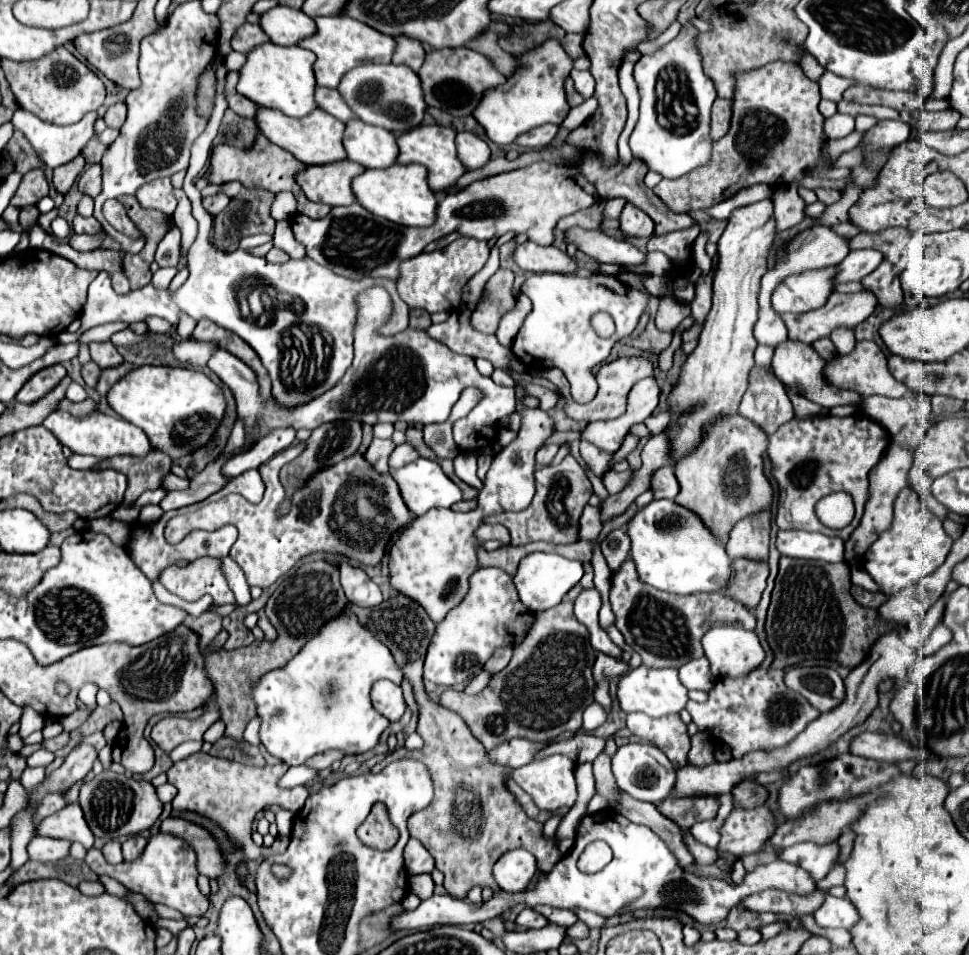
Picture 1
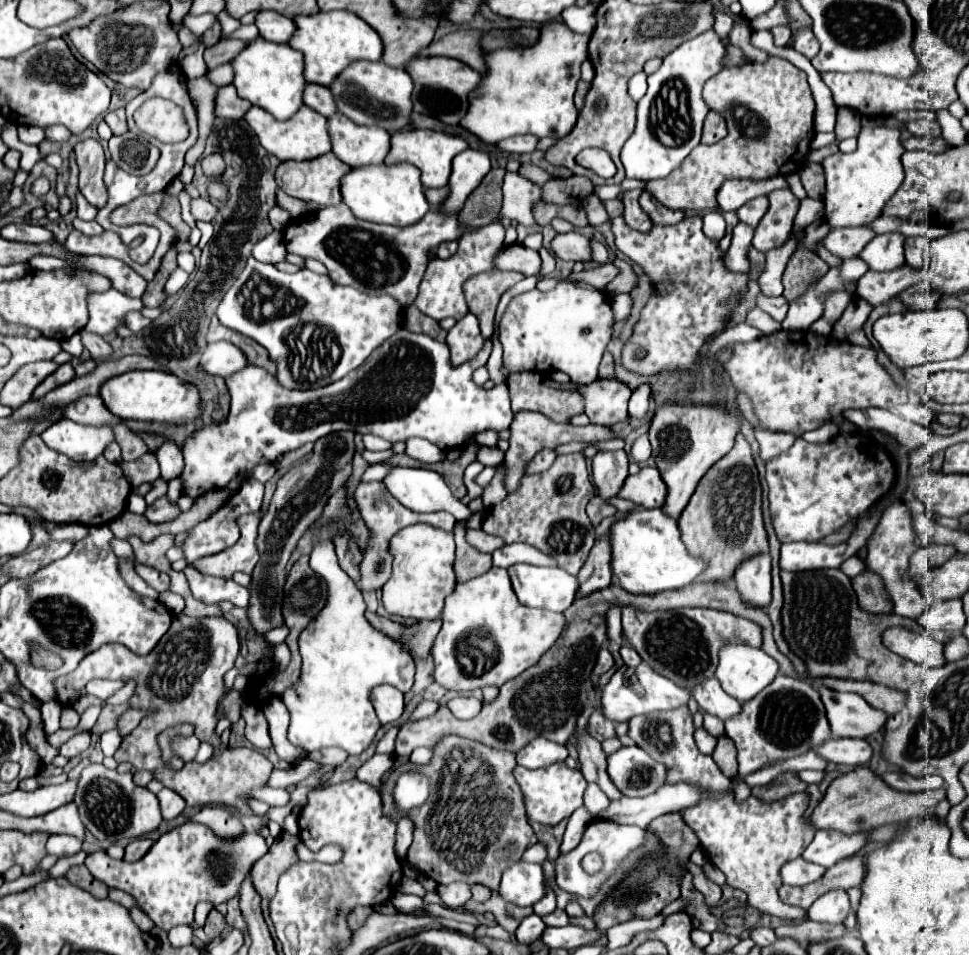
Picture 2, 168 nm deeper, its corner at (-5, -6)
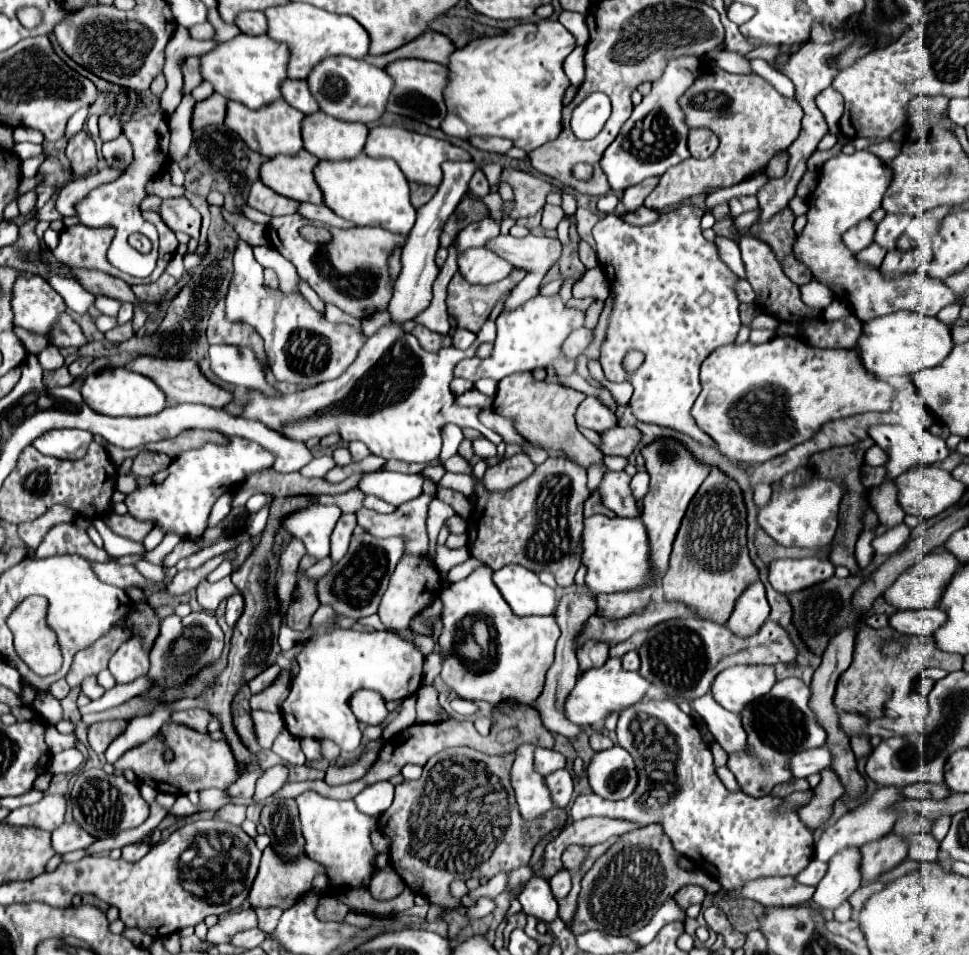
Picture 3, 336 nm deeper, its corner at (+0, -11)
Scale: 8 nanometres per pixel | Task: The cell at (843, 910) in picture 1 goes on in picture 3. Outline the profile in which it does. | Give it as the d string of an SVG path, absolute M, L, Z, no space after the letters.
M842 848L832 860L828 860L828 872L816 886L814 902L822 910L836 910L862 882L860 876L860 848Z

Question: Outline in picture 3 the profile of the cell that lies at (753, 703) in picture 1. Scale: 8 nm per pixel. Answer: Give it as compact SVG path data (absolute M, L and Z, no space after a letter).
M784 678L776 682L766 696L744 708L742 724L748 732L748 752L732 754L728 758L728 768L736 776L740 792L752 798L768 796L776 784L792 778L788 772L788 758L794 752L820 748L826 744L826 734L816 724L816 718L808 708L808 700L810 688L800 678Z

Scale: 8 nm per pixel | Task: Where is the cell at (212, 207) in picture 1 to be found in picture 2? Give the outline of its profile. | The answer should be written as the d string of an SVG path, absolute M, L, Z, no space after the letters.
M193 199L191 201L191 213L195 219L201 219L201 221L213 221L215 215L217 215L217 207L213 207L207 199Z

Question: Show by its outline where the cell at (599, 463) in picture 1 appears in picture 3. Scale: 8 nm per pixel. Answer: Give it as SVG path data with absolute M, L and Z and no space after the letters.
M606 472L598 486L604 506L608 506L620 518L638 518L640 510L630 490L630 476L622 472Z

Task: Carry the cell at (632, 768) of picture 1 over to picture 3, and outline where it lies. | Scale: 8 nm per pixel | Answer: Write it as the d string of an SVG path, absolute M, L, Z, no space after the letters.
M620 746L596 752L586 766L586 776L592 792L606 800L626 798L634 792L638 780L632 756Z

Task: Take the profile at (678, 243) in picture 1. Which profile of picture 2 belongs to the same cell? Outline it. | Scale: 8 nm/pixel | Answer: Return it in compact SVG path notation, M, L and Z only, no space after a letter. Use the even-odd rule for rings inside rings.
M699 215L693 217L685 217L681 223L673 225L673 227L661 227L655 225L649 233L639 233L627 227L627 223L623 221L623 217L615 217L613 221L613 233L615 233L615 245L617 249L627 255L633 263L641 265L643 271L649 275L651 283L653 283L653 295L647 303L647 307L641 313L639 323L635 325L635 331L631 335L631 339L627 341L627 345L623 347L623 365L631 371L637 371L639 375L655 375L661 373L663 369L687 369L693 371L693 363L699 357L699 349L705 345L705 341L719 333L725 323L729 321L729 313L733 311L733 307L739 303L739 299L745 295L747 287L747 275L729 275L729 271L725 271L725 265L721 263L723 253L717 247L717 241L711 241L705 237L703 233L703 219ZM733 295L737 295L737 301L727 303L727 299ZM637 351L645 351L643 361L635 361Z

